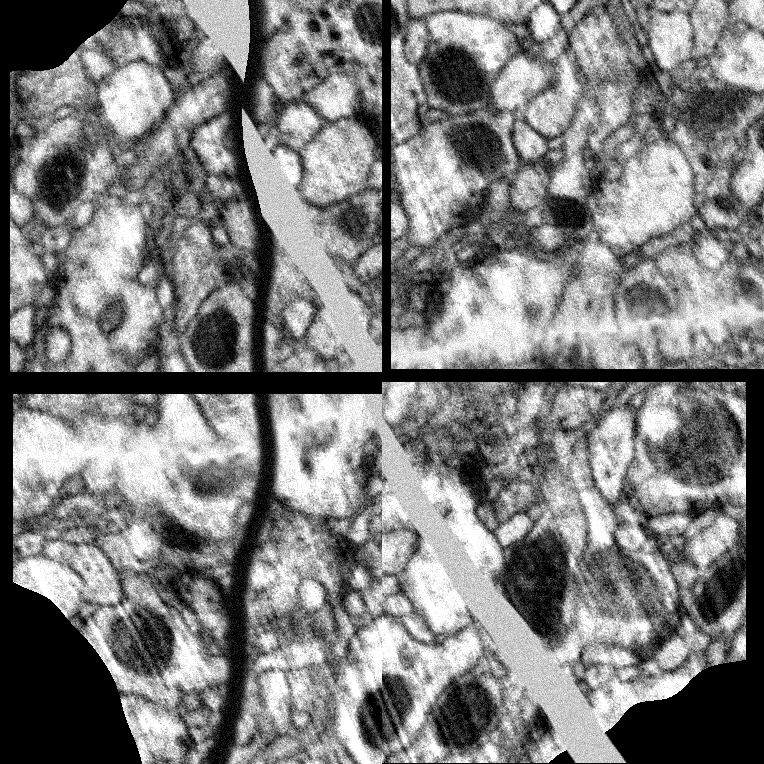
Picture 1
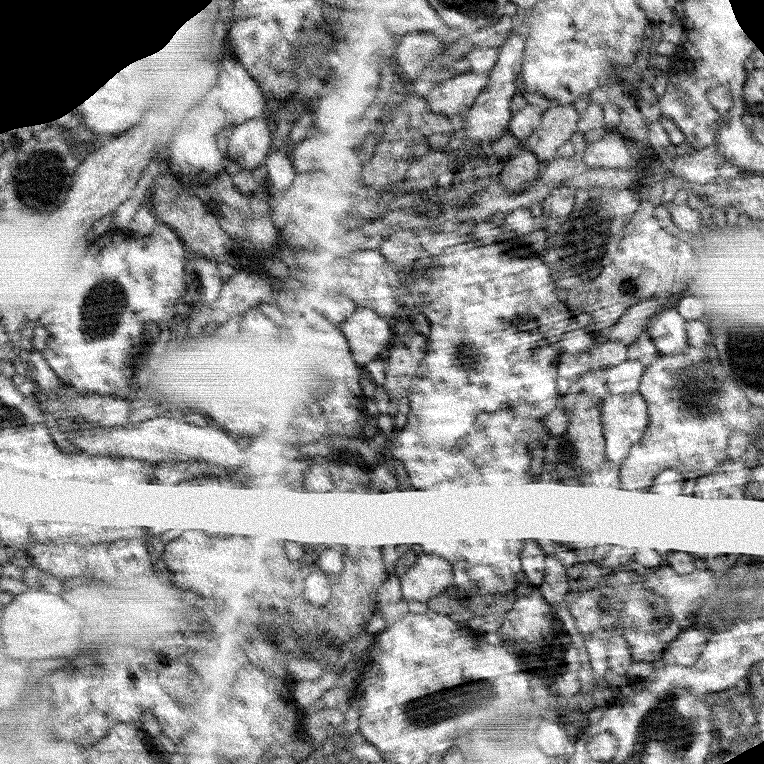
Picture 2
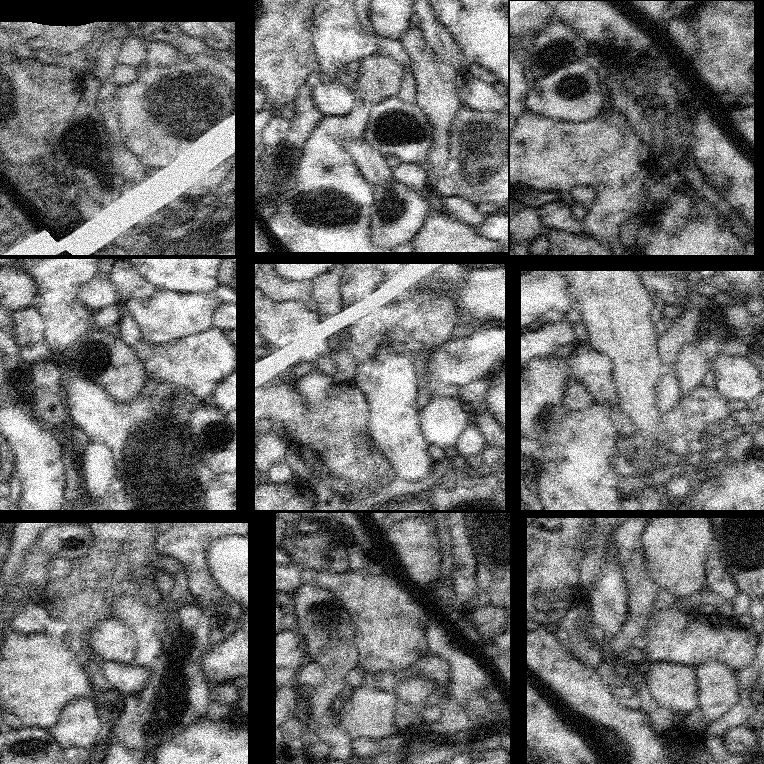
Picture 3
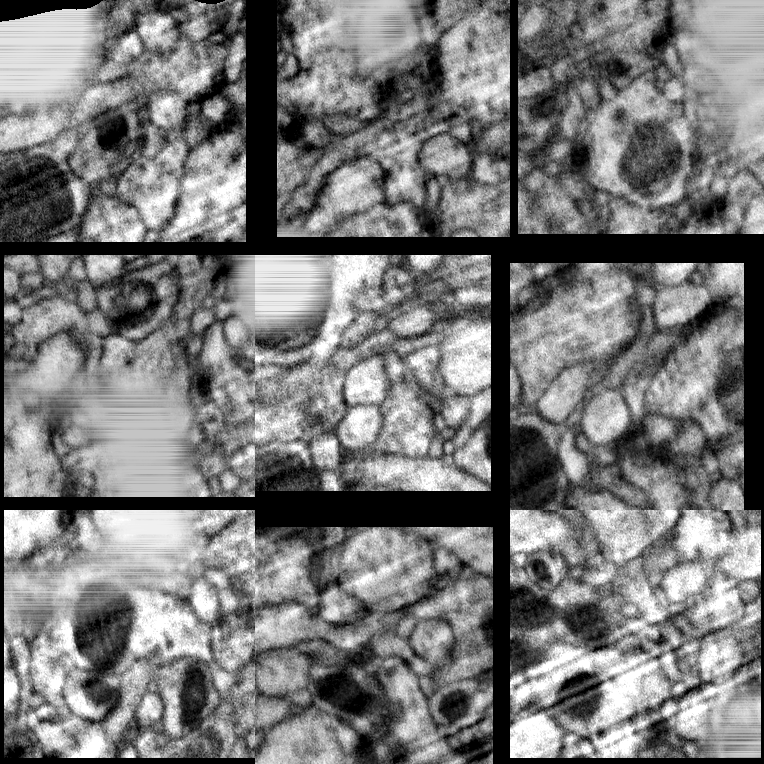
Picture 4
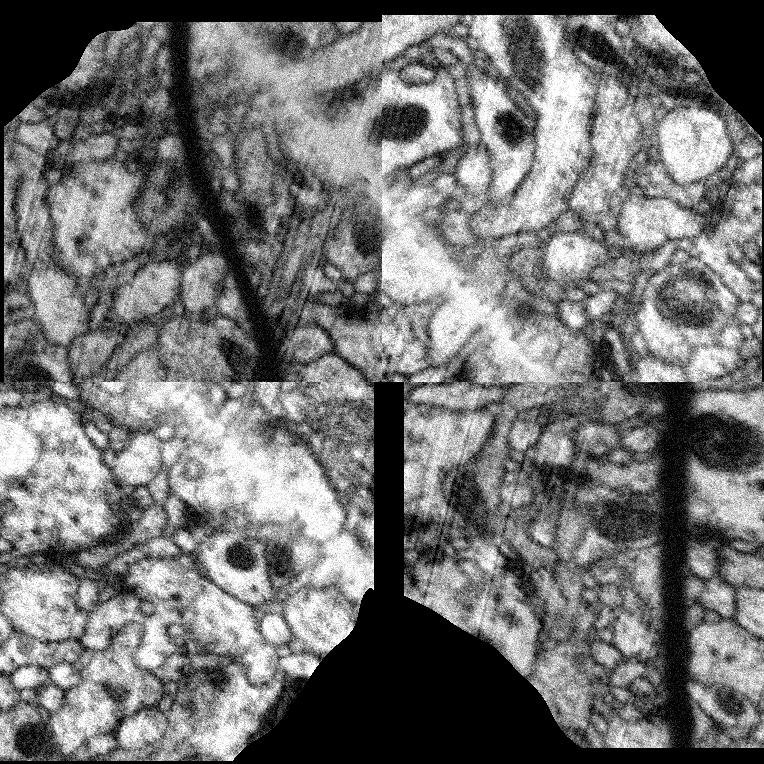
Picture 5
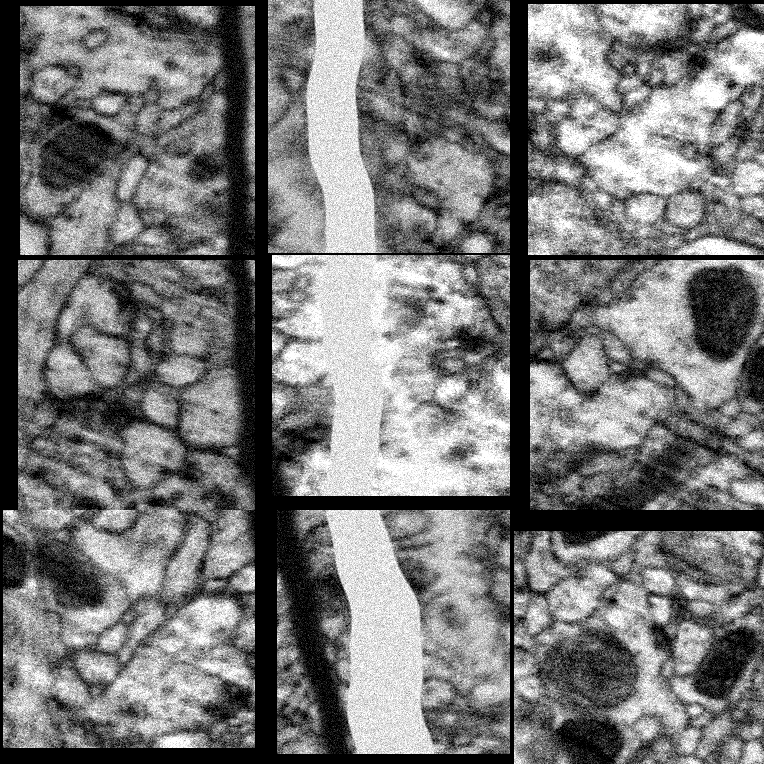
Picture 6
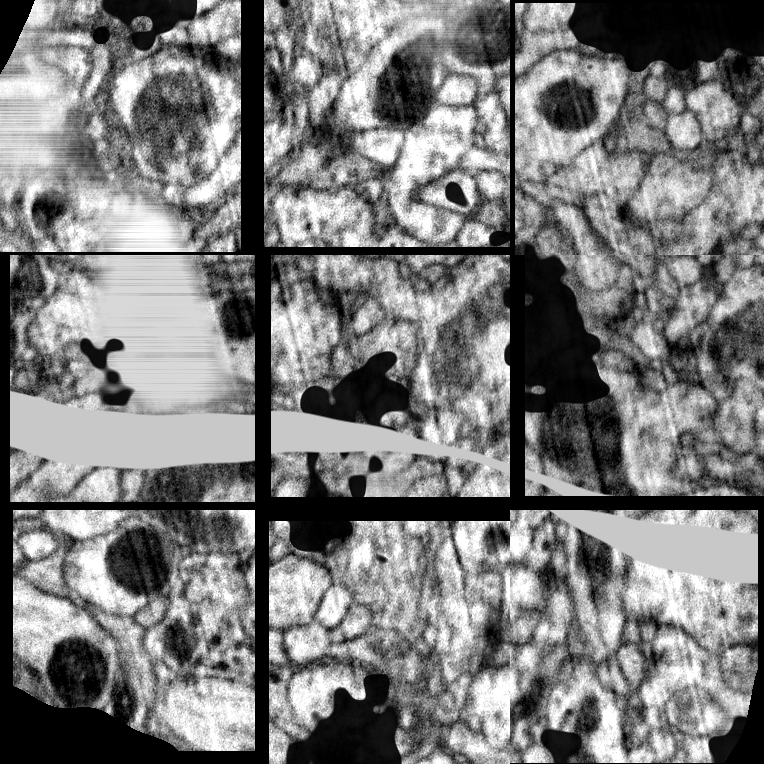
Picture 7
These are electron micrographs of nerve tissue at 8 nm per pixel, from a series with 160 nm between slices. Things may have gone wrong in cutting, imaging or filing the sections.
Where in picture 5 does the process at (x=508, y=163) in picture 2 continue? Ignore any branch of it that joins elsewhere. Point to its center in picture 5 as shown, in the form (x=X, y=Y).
(x=595, y=439)

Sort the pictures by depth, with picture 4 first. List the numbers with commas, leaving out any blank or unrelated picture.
4, 3, 5, 2, 6, 1, 7

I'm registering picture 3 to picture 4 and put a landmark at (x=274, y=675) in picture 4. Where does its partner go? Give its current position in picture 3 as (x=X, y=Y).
(x=386, y=22)

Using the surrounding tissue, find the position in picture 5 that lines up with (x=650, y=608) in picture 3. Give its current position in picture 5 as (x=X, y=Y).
(x=399, y=337)

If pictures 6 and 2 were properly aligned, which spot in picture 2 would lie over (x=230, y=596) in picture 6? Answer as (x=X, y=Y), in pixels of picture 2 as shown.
(x=531, y=101)

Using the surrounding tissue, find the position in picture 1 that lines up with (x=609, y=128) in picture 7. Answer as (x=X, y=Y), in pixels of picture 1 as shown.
(x=349, y=725)

